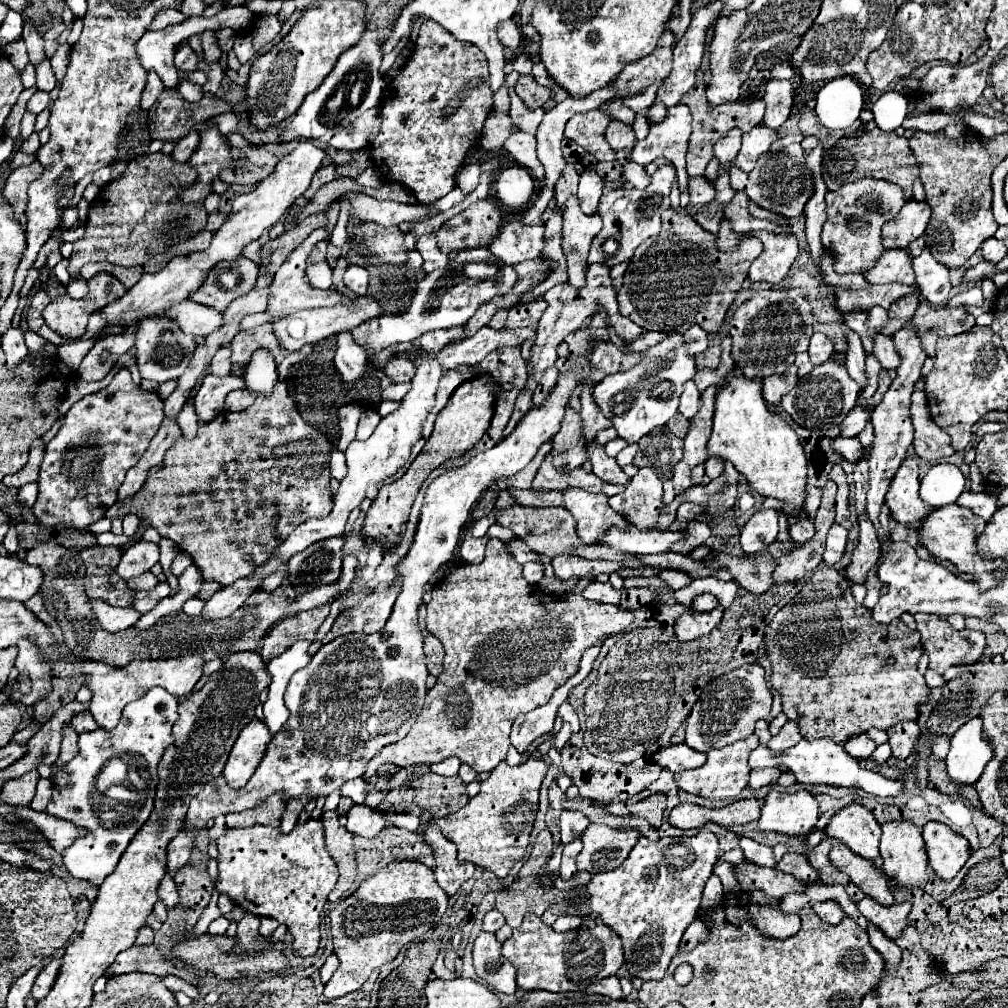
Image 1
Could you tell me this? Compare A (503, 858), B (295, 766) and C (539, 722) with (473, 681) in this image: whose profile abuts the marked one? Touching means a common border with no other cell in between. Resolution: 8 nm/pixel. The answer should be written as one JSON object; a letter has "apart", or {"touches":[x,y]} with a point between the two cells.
{"A":{"touches":[496,765]},"B":{"touches":[398,739]},"C":{"touches":[552,693]}}

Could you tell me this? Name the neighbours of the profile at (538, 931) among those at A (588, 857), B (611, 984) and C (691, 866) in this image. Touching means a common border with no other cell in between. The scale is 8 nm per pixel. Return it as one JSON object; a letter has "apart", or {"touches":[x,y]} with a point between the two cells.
{"A":"apart","B":{"touches":[599,980]},"C":{"touches":[611,929]}}

